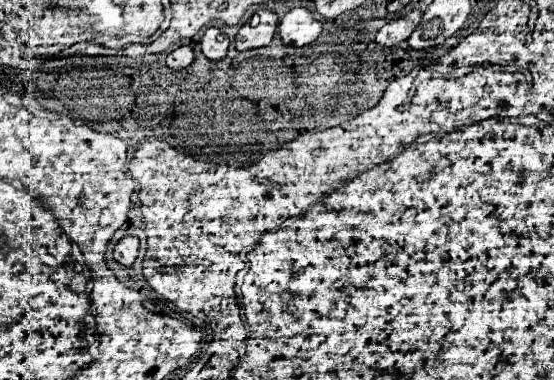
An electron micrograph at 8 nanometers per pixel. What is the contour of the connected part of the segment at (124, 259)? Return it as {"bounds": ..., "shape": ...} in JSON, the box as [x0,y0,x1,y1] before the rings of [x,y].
{"bounds":[114,236,138,266],"shape":[[[124,236],[124,238],[118,240],[118,244],[114,248],[116,262],[120,262],[124,266],[130,266],[136,260],[136,254],[138,254],[138,238]]]}

